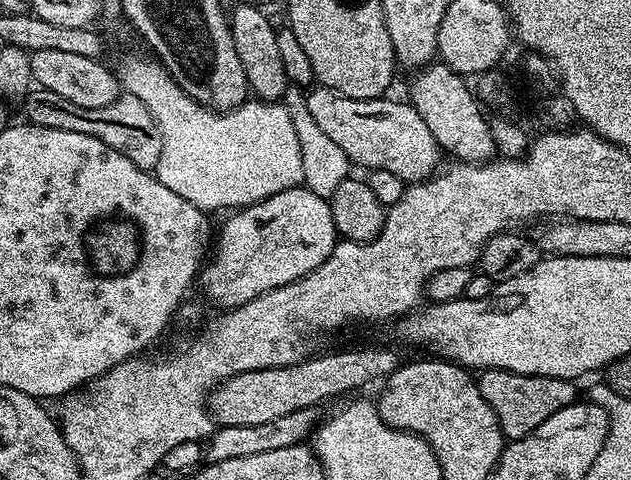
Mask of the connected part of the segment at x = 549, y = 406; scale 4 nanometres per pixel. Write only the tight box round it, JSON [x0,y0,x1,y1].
[476,370,579,440]

